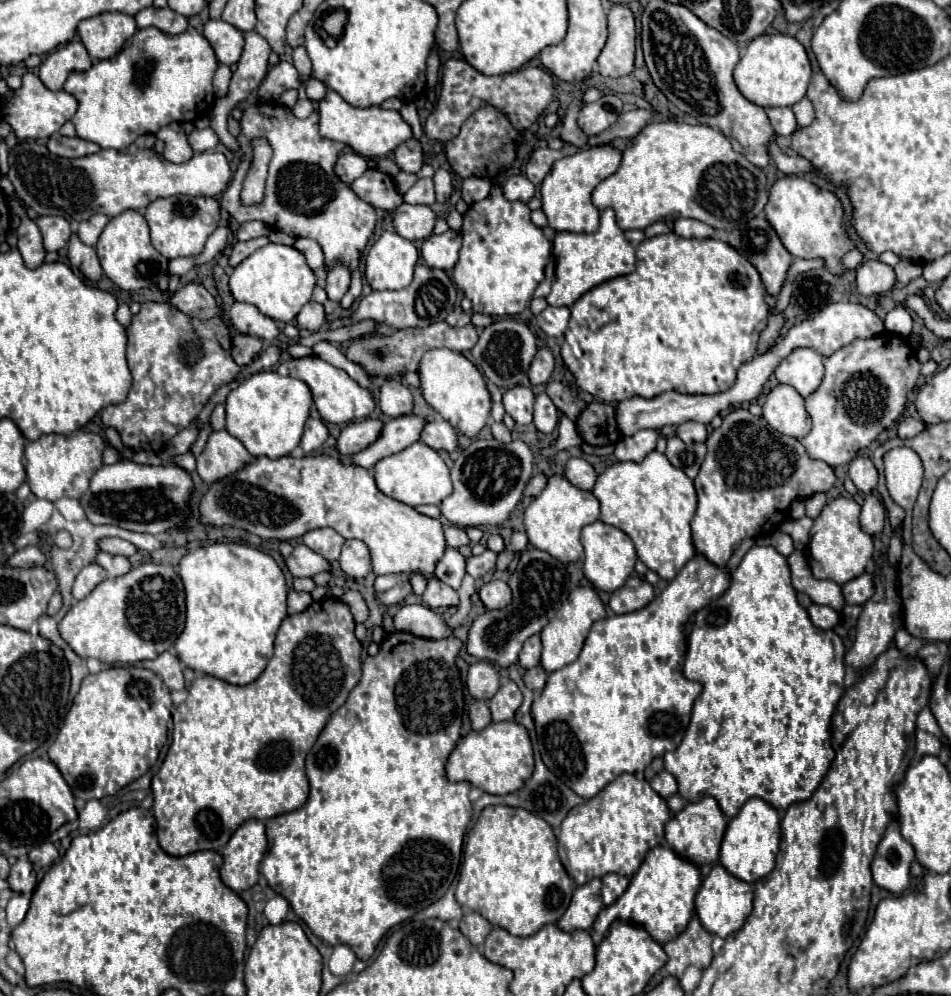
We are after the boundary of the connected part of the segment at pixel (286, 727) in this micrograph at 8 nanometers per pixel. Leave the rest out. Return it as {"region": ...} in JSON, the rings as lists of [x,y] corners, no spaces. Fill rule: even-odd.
{"region":[[[326,598],[312,602],[304,612],[282,620],[274,642],[274,656],[268,660],[260,678],[246,686],[232,686],[180,662],[188,696],[178,706],[174,704],[172,742],[164,764],[152,778],[152,810],[160,848],[170,856],[186,856],[200,850],[220,852],[242,822],[250,818],[268,820],[302,808],[308,798],[308,778],[304,772],[306,738],[310,752],[332,712],[346,702],[350,690],[358,684],[362,676],[360,654],[362,644],[354,636],[350,608],[338,598]],[[322,624],[326,624],[326,652]]]}

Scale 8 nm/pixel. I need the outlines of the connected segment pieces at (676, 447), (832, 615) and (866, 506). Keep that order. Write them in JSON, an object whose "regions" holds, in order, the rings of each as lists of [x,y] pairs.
{"regions":[[[[678,436],[668,438],[666,458],[674,468],[682,470],[688,478],[696,478],[704,456],[706,456],[706,444],[684,444]]],[[[812,604],[808,608],[808,616],[812,620],[812,624],[816,628],[822,628],[822,630],[828,630],[828,628],[834,628],[838,624],[838,612],[830,606],[820,606],[820,604]]],[[[874,494],[866,496],[864,504],[862,504],[862,514],[860,514],[860,528],[872,536],[882,530],[884,520],[886,520],[886,510],[884,510],[880,498]]]]}

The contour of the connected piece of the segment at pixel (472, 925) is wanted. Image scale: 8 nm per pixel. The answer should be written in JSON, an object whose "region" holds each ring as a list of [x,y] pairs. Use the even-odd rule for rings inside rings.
{"region":[[[468,912],[462,920],[460,920],[460,932],[474,944],[474,946],[482,946],[488,932],[490,932],[490,924],[484,916],[476,914],[476,912]]]}

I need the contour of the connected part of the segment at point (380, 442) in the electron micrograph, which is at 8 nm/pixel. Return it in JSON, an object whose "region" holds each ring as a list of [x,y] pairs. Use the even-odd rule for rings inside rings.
{"region":[[[414,414],[388,420],[384,424],[378,440],[372,442],[362,452],[354,454],[350,462],[356,464],[356,466],[362,466],[366,470],[370,470],[380,458],[396,454],[396,452],[404,450],[406,446],[418,442],[424,424],[426,424],[426,420],[422,416],[414,416]]]}

